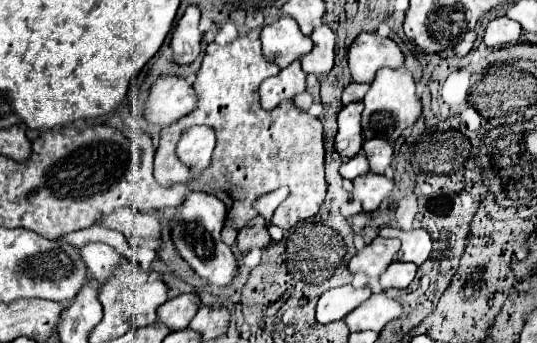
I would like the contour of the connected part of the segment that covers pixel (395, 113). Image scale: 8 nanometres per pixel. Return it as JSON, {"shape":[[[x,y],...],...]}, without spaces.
{"shape":[[[405,67],[379,69],[375,75],[375,81],[371,83],[371,89],[367,91],[367,95],[363,99],[363,105],[365,105],[365,109],[363,109],[363,117],[361,117],[361,127],[363,127],[365,139],[379,137],[379,139],[393,143],[421,115],[421,101],[415,95],[415,81]]]}

